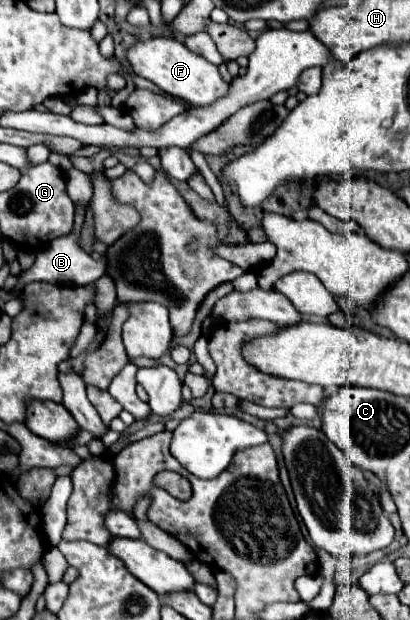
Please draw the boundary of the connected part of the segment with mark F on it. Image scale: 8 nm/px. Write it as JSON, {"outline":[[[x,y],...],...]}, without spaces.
{"outline":[[[151,37],[145,41],[137,41],[127,49],[127,61],[131,65],[131,71],[143,79],[149,79],[155,83],[161,91],[183,99],[191,107],[205,107],[211,105],[215,99],[223,97],[229,89],[229,85],[221,79],[215,65],[211,65],[201,55],[189,51],[181,41],[175,37]]]}

